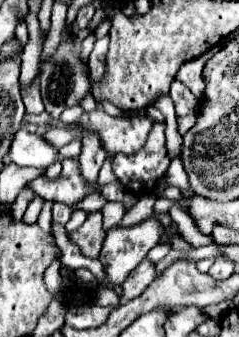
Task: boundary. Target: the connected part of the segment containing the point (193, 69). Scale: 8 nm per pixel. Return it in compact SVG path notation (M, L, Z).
M211 48L211 50L202 54L203 56L185 62L185 64L179 68L179 72L175 74L175 80L187 84L187 88L189 88L197 98L203 96L203 88L205 88L203 78L201 78L203 68L215 52L217 52L217 48Z

